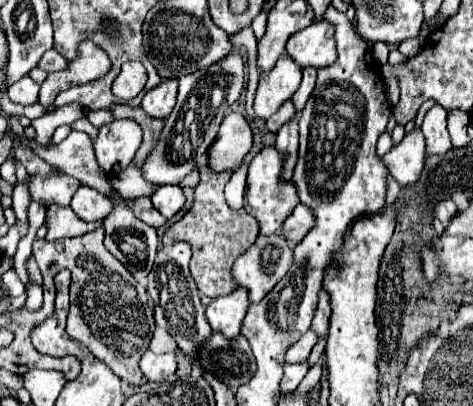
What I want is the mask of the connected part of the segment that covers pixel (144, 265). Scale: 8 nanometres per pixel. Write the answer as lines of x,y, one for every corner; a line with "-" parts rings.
114,194
110,198
114,202
114,210
104,218
104,230
106,230
104,246
110,254
114,254
132,272
132,276
136,280
142,280
152,270
152,264
156,258
156,230
152,226
146,226
144,222
140,222
134,216
134,212
122,204
120,194

